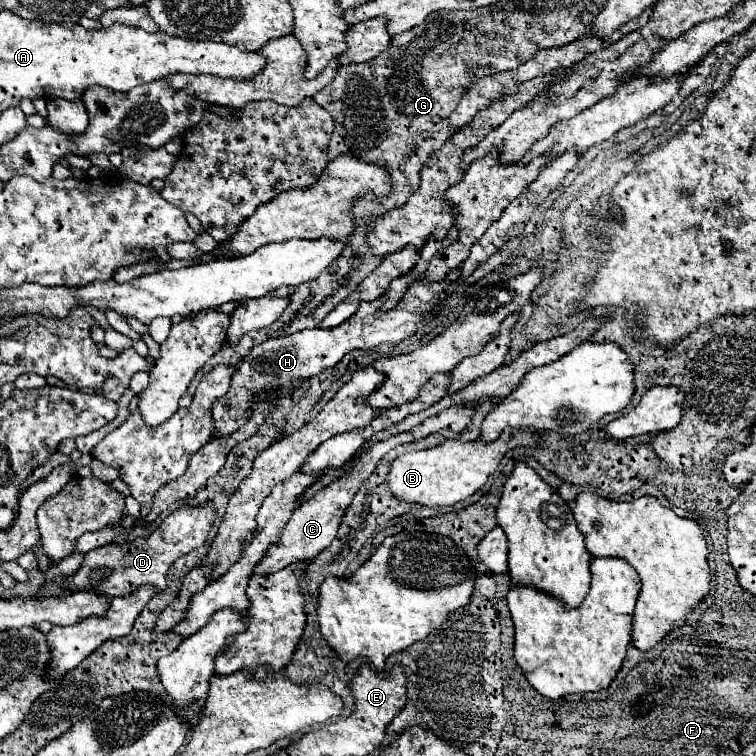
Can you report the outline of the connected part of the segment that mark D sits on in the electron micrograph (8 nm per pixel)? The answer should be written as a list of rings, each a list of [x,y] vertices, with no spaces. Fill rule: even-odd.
[[[211,503],[199,505],[199,507],[181,507],[177,511],[173,511],[171,515],[167,515],[161,525],[147,537],[137,537],[135,541],[125,541],[121,545],[105,545],[99,549],[93,549],[91,553],[85,555],[85,561],[81,565],[81,569],[71,575],[67,587],[69,589],[85,589],[85,591],[95,591],[107,597],[125,597],[129,593],[133,593],[137,587],[141,587],[143,583],[151,583],[155,585],[159,591],[163,591],[167,587],[167,571],[169,567],[183,555],[187,555],[189,551],[203,547],[207,541],[207,535],[213,527],[213,519],[215,519],[215,507]],[[99,567],[107,567],[111,569],[111,575],[105,577],[101,583],[91,585],[91,571],[99,569]]]

